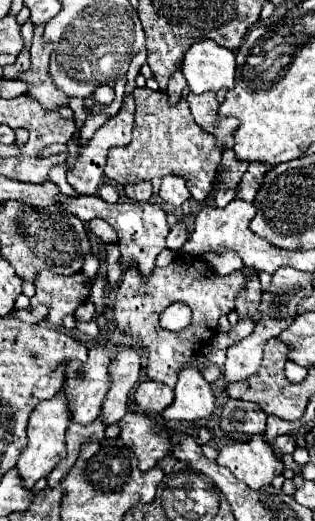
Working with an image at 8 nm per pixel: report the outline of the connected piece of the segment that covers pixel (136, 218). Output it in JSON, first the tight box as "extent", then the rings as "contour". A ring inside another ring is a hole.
{"extent":[61,195,169,277],"contour":[[[79,195],[77,199],[69,199],[63,197],[65,203],[61,203],[63,209],[73,211],[73,215],[77,215],[81,221],[91,221],[93,217],[99,217],[103,221],[107,221],[119,235],[119,251],[121,257],[127,265],[137,265],[141,275],[149,277],[151,271],[155,269],[155,259],[157,255],[165,249],[165,237],[169,233],[169,223],[167,223],[167,213],[163,211],[163,207],[159,203],[105,203],[99,197],[91,197],[91,195]]]}

